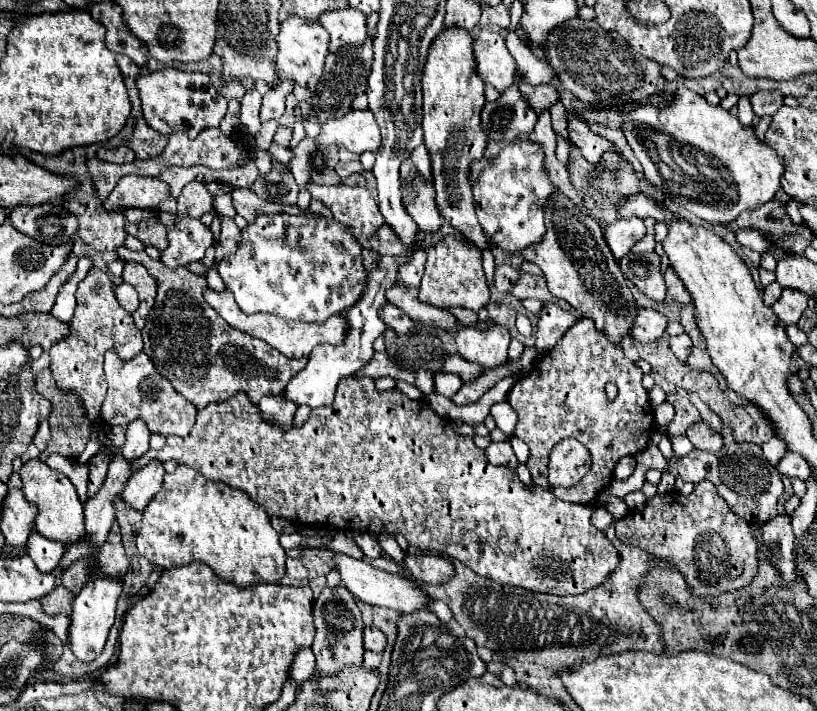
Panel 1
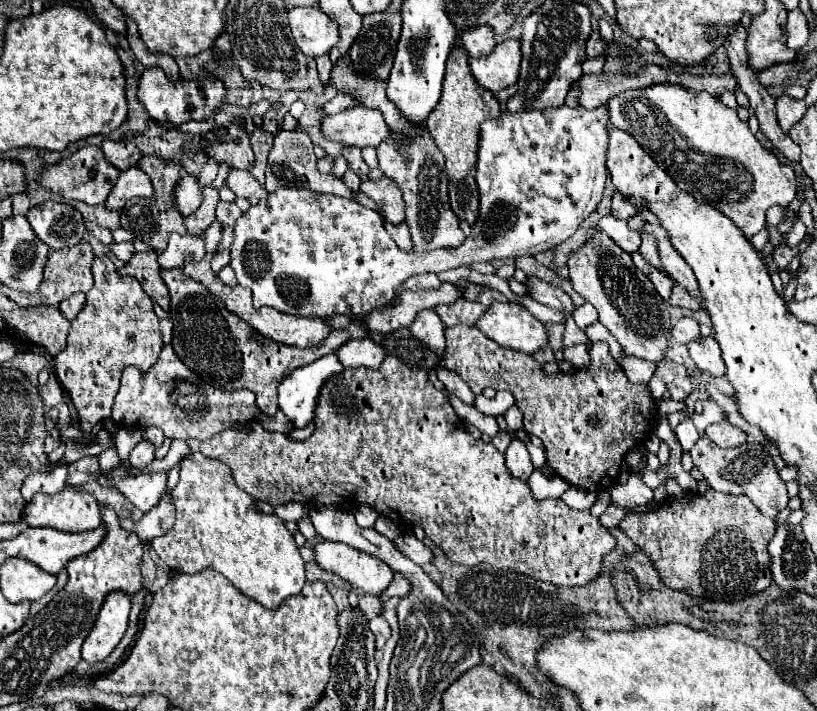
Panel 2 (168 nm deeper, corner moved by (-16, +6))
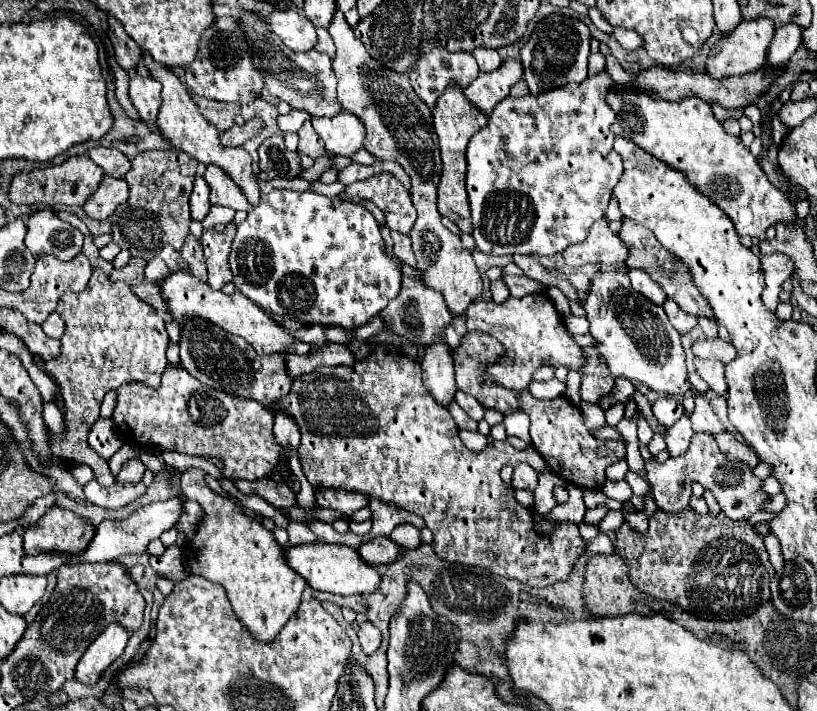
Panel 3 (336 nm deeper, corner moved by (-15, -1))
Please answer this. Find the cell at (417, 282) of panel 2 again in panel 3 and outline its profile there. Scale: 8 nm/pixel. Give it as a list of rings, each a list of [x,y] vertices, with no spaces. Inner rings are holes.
[[[403,277],[399,295],[383,309],[381,315],[387,319],[387,325],[393,333],[403,335],[419,345],[429,345],[435,337],[443,337],[445,325],[453,319],[453,315],[447,311],[447,303],[443,303],[443,295],[439,295],[439,291],[435,291],[411,277]]]

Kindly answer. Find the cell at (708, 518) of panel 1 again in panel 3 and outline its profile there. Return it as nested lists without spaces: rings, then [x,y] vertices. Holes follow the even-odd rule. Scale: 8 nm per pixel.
[[[689,507],[679,513],[657,511],[649,519],[647,533],[639,533],[631,525],[623,523],[617,529],[615,549],[629,565],[629,577],[639,591],[655,599],[675,603],[681,609],[703,619],[737,619],[751,615],[759,605],[771,599],[769,581],[773,579],[775,569],[765,551],[763,537],[755,531],[755,525],[749,519],[733,521],[723,515],[723,511],[719,511],[717,515],[699,515]]]

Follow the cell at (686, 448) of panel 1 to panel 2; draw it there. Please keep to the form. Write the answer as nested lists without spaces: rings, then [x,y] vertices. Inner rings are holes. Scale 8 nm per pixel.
[[[692,420],[680,422],[680,424],[678,424],[678,428],[676,428],[676,436],[678,436],[678,440],[680,440],[682,448],[684,448],[684,450],[690,450],[690,448],[692,448],[692,444],[696,444],[696,440],[698,440],[698,432],[696,432],[696,428],[694,428]]]

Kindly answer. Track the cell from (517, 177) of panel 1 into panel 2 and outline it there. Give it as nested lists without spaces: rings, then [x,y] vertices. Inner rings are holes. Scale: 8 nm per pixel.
[[[558,106],[544,110],[502,110],[498,118],[486,120],[480,126],[478,140],[478,162],[476,180],[480,210],[478,220],[472,224],[472,234],[458,248],[444,248],[432,252],[404,252],[400,250],[390,234],[384,230],[382,218],[376,210],[370,210],[354,200],[346,200],[332,194],[318,194],[308,188],[276,188],[256,206],[250,206],[238,222],[252,222],[252,248],[246,242],[234,242],[230,246],[232,266],[238,272],[238,284],[252,290],[254,308],[272,306],[278,312],[306,316],[306,318],[328,318],[334,314],[356,316],[370,314],[386,306],[400,284],[410,276],[424,272],[442,272],[448,268],[470,266],[474,262],[510,260],[514,256],[536,256],[552,250],[560,242],[568,240],[580,224],[596,212],[608,168],[608,110],[606,106],[586,110],[584,106]]]

